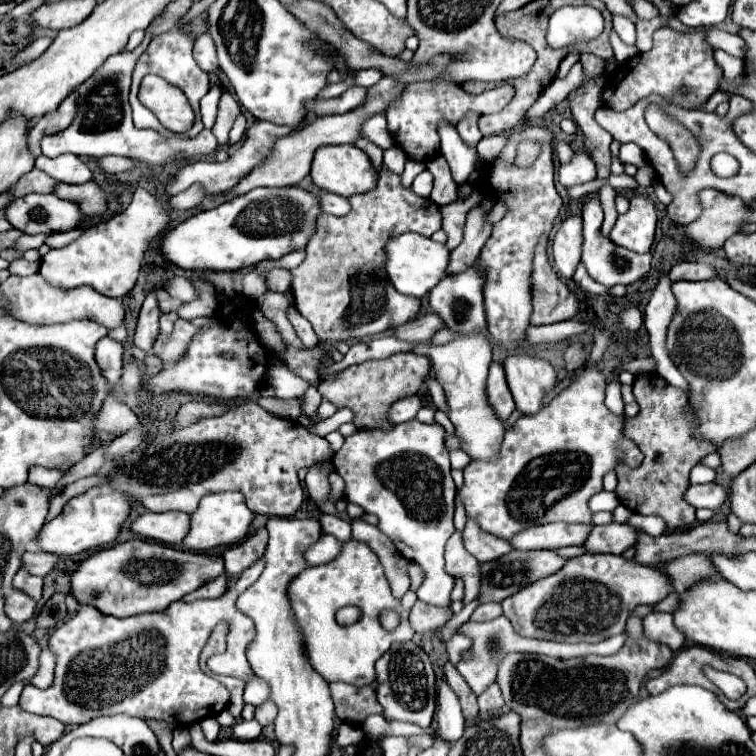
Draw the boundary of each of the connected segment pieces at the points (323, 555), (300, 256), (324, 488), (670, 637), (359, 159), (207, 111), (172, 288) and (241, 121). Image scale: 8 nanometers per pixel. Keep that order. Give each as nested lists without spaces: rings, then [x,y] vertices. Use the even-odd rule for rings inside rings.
[[[321,535],[321,539],[317,543],[313,543],[313,547],[309,547],[309,551],[305,551],[305,561],[307,565],[321,565],[327,563],[329,559],[333,559],[341,549],[341,541],[337,541],[333,535]]]
[[[297,249],[297,251],[293,251],[293,253],[287,253],[285,257],[281,257],[279,261],[263,261],[263,263],[259,263],[257,265],[257,269],[259,267],[263,267],[263,269],[271,269],[271,267],[287,267],[287,269],[291,269],[291,267],[297,267],[301,261],[305,259],[305,251],[303,249]]]
[[[319,463],[319,465],[313,465],[313,467],[307,471],[305,485],[307,485],[309,497],[311,497],[317,505],[329,501],[329,497],[331,497],[331,487],[329,487],[329,481],[327,481],[327,473],[321,469],[321,463]]]
[[[649,613],[647,617],[643,617],[643,631],[645,631],[647,639],[665,643],[673,651],[677,651],[685,645],[685,637],[683,637],[683,633],[679,633],[675,629],[671,613]]]
[[[355,145],[319,147],[311,165],[313,183],[329,193],[369,191],[375,187],[377,171],[369,157]]]
[[[215,85],[209,89],[209,93],[201,99],[201,117],[205,129],[213,129],[215,115],[217,115],[217,101],[221,97],[221,85]]]
[[[177,277],[177,279],[169,281],[167,291],[169,291],[173,297],[181,299],[181,301],[193,301],[193,299],[197,299],[197,289],[195,289],[195,285],[193,285],[189,279],[185,279],[185,277]]]
[[[239,115],[237,121],[235,121],[235,125],[233,125],[233,129],[231,129],[231,133],[229,133],[229,143],[225,147],[231,147],[231,145],[239,143],[241,137],[243,137],[243,133],[245,133],[245,117]]]

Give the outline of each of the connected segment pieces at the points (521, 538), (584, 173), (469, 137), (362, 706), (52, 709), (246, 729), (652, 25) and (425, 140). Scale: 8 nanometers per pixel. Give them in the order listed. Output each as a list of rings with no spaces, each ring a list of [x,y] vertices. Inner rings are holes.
[[[547,523],[529,527],[513,535],[513,549],[533,551],[533,549],[559,549],[567,545],[581,545],[589,535],[593,525],[569,525],[569,523]]]
[[[575,153],[571,163],[559,167],[559,183],[567,189],[591,179],[595,179],[595,163],[587,153]]]
[[[469,113],[469,115],[465,115],[463,119],[461,119],[461,123],[457,125],[457,131],[459,131],[459,135],[465,139],[465,143],[469,143],[469,145],[477,145],[479,141],[481,141],[481,131],[479,131],[479,125],[477,125],[477,121],[479,121],[479,115],[477,113]]]
[[[329,683],[335,713],[343,723],[361,725],[371,713],[381,713],[383,707],[375,699],[373,687],[355,687],[347,683]]]
[[[261,557],[245,573],[241,573],[237,583],[229,587],[225,595],[221,595],[219,599],[199,599],[193,603],[175,601],[165,611],[141,613],[141,615],[119,619],[119,617],[103,615],[89,605],[79,607],[79,611],[61,627],[57,627],[49,639],[51,651],[57,653],[53,685],[47,689],[37,689],[33,685],[27,685],[21,693],[19,705],[29,713],[53,717],[65,725],[81,725],[97,715],[117,715],[117,713],[125,713],[141,719],[163,719],[171,727],[187,727],[187,723],[199,721],[207,715],[215,717],[227,707],[229,691],[217,679],[205,675],[199,669],[199,653],[205,647],[215,625],[221,621],[229,625],[229,637],[243,637],[243,639],[247,637],[247,641],[249,637],[253,637],[255,625],[247,615],[235,609],[235,599],[259,579],[263,567],[265,567],[265,559]]]
[[[237,721],[233,725],[235,739],[259,739],[261,737],[261,725],[257,721]]]
[[[637,17],[635,27],[637,27],[637,49],[639,51],[649,51],[651,49],[651,37],[653,37],[653,33],[659,27],[665,27],[665,25],[663,25],[661,17],[655,17],[651,21],[645,21],[645,19]]]
[[[421,81],[411,83],[403,89],[401,99],[397,103],[391,103],[387,107],[387,121],[389,131],[395,137],[397,145],[401,149],[419,161],[427,161],[439,151],[439,135],[437,135],[437,121],[447,119],[451,123],[457,123],[467,111],[477,111],[479,115],[485,113],[497,113],[501,111],[513,97],[513,87],[509,83],[503,83],[491,91],[485,91],[481,95],[469,95],[463,91],[461,85],[449,83],[449,81]]]

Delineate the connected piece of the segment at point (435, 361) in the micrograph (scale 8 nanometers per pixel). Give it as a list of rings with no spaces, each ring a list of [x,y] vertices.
[[[469,267],[461,275],[447,275],[437,287],[429,293],[429,305],[435,313],[441,315],[447,329],[463,333],[451,343],[441,347],[431,347],[425,353],[431,357],[435,379],[441,383],[447,403],[449,419],[455,425],[455,435],[461,441],[461,449],[469,453],[471,459],[493,459],[501,447],[505,425],[493,415],[487,395],[485,381],[487,369],[491,363],[491,341],[487,339],[487,321],[483,309],[483,277],[475,267]]]

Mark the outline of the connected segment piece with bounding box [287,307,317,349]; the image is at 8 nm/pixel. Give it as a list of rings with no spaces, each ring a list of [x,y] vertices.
[[[291,307],[291,309],[289,309],[287,317],[289,317],[291,325],[295,327],[297,337],[301,339],[303,349],[313,349],[313,347],[317,345],[317,335],[315,335],[315,331],[313,331],[311,323],[309,323],[309,321],[305,321],[305,319],[299,315],[299,311],[297,311],[295,307]]]

